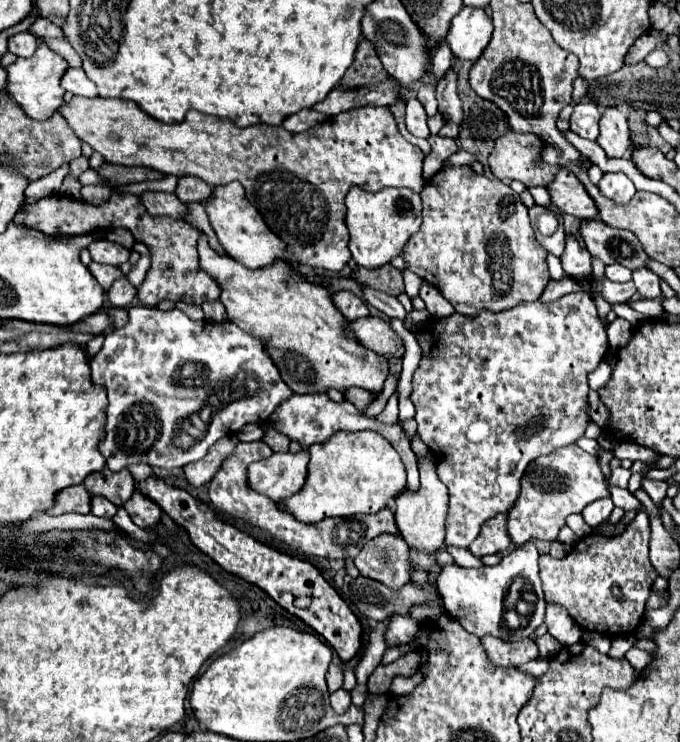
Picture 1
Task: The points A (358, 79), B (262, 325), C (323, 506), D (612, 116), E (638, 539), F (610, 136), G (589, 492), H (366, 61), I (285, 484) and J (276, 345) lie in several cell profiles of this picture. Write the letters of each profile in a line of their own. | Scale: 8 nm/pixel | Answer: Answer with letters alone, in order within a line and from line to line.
A H
B J
C
D F
E
G
I

